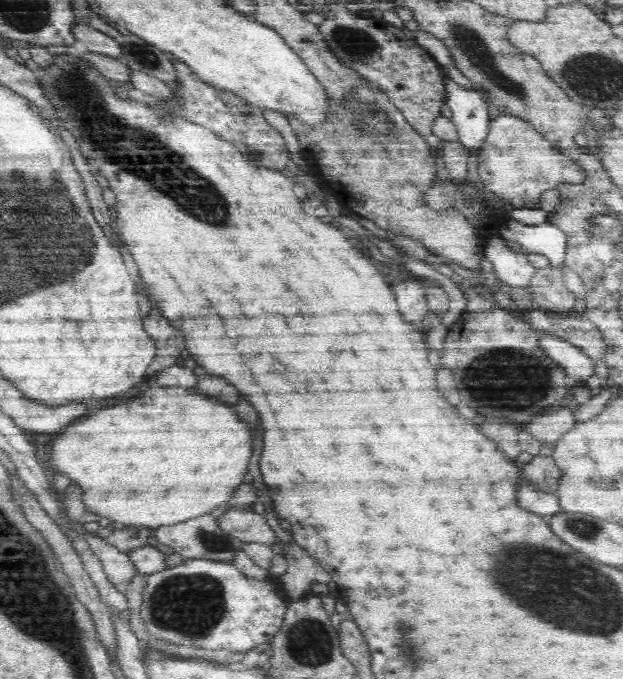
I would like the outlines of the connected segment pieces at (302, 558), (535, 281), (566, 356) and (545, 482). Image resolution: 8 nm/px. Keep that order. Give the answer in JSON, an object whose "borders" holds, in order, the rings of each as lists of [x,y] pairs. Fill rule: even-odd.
{"borders":[[[[296,543],[290,545],[284,555],[291,573],[280,575],[280,584],[294,602],[310,592],[314,578],[324,584],[332,581],[330,572]]],[[[558,267],[540,268],[530,279],[529,287],[534,295],[534,304],[541,310],[568,312],[574,307],[574,293],[564,283]]],[[[542,331],[537,342],[542,350],[565,370],[568,380],[585,382],[588,374],[594,372],[595,359],[562,337]]],[[[540,453],[532,454],[530,462],[517,464],[519,476],[528,482],[532,488],[544,493],[555,491],[561,471],[551,456]]]]}

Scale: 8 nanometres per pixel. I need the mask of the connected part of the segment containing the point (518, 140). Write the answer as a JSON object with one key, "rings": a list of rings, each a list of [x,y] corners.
{"rings":[[[500,115],[491,120],[477,161],[485,188],[513,208],[536,208],[546,190],[557,188],[562,182],[578,183],[585,179],[582,167],[572,158],[556,150],[534,127],[513,116]]]}

